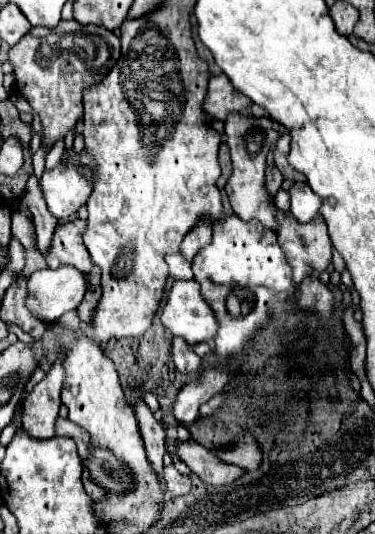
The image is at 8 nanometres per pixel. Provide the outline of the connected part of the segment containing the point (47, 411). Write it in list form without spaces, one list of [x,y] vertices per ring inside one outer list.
[[[60,360],[52,366],[48,376],[34,386],[24,398],[22,430],[36,440],[48,440],[54,436],[54,422],[60,408],[60,390],[64,380],[64,368]]]

